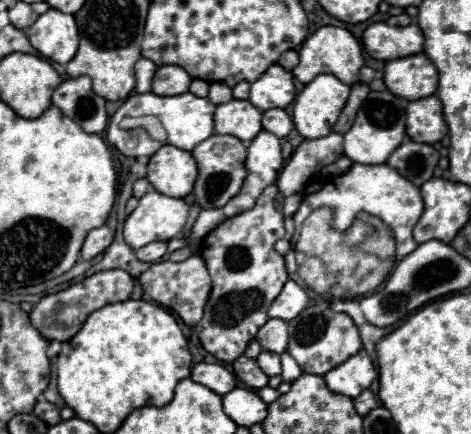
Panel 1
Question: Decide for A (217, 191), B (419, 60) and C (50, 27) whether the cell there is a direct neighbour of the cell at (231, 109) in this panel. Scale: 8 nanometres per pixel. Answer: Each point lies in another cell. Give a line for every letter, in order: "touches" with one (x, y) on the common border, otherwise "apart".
A: touches (230, 135)
B: apart
C: apart

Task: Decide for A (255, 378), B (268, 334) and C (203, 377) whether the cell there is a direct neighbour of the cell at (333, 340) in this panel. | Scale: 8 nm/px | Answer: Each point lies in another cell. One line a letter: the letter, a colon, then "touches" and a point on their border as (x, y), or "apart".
A: apart
B: touches (287, 336)
C: apart

